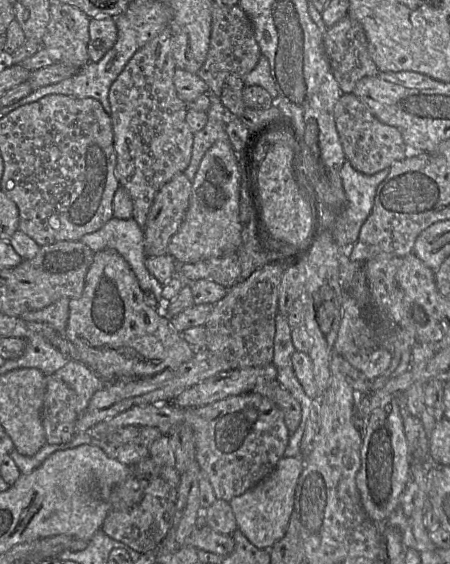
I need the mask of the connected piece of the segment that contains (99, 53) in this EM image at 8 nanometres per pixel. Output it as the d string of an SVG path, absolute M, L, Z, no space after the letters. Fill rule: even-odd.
M111 17L91 18L89 21L90 40L87 47L91 62L98 62L116 43L118 30Z

